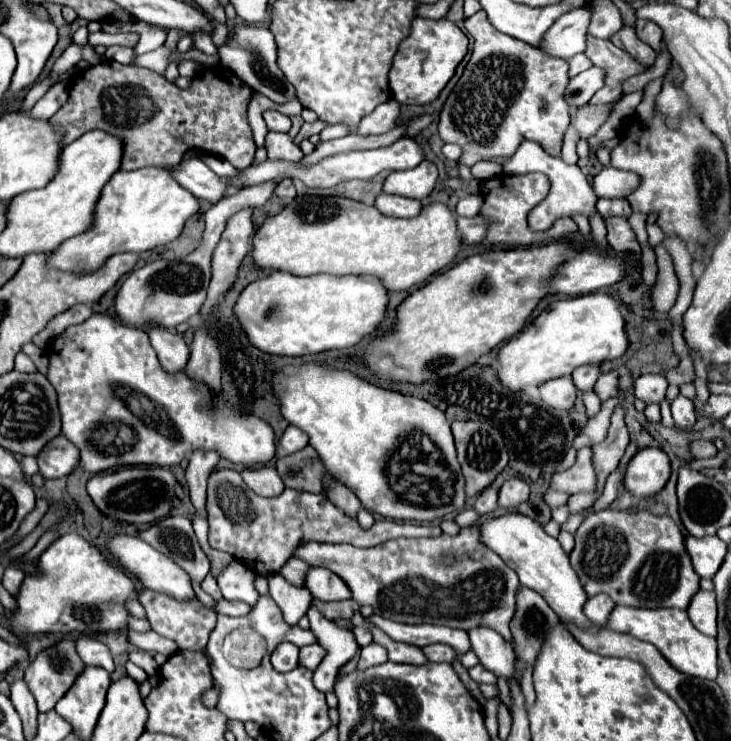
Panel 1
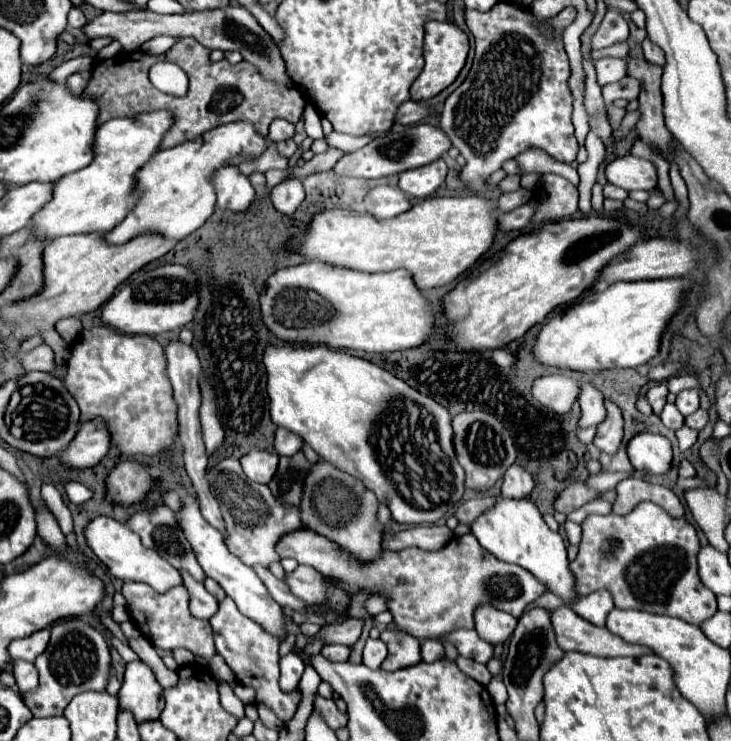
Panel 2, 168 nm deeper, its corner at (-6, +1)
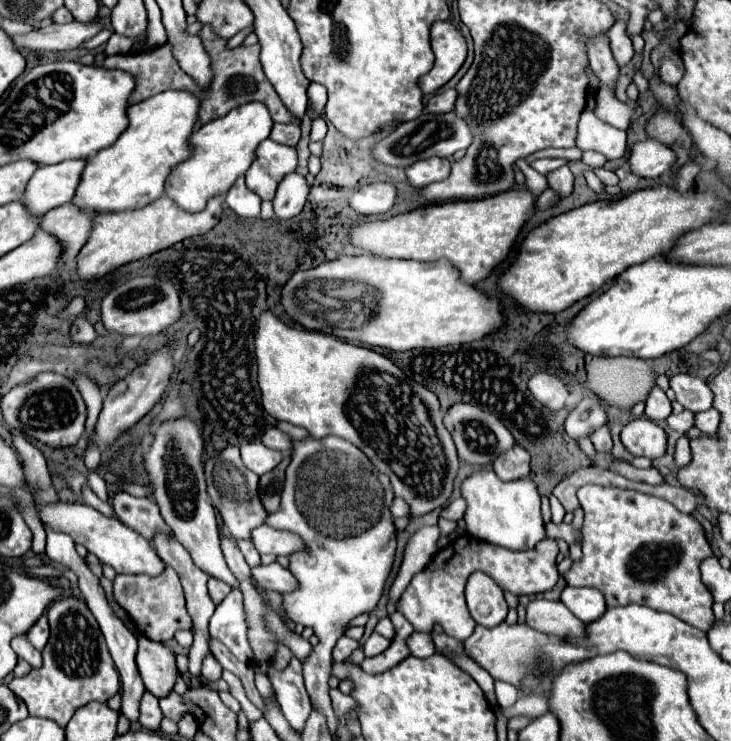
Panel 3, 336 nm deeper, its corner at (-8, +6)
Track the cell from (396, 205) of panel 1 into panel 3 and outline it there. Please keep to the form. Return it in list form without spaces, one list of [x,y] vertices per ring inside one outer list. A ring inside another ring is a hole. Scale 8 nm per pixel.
[[[374,182],[368,186],[362,186],[360,190],[356,190],[348,204],[352,210],[356,210],[358,214],[366,216],[366,214],[384,214],[394,206],[396,200],[396,188],[392,184],[386,182]]]

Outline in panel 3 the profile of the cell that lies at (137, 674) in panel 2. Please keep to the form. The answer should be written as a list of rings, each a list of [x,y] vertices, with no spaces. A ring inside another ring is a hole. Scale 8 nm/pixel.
[[[140,636],[136,664],[138,664],[146,690],[158,698],[168,696],[168,692],[172,690],[176,676],[178,676],[176,656],[174,656],[172,648],[160,644],[160,642],[148,640],[146,636]]]

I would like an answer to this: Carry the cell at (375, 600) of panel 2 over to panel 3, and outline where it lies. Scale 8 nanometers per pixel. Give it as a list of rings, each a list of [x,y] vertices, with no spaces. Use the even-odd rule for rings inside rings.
[[[426,526],[426,528],[420,528],[410,538],[410,542],[404,550],[404,560],[402,560],[400,572],[390,588],[392,602],[400,598],[400,594],[408,586],[408,582],[412,580],[412,576],[418,574],[420,570],[424,570],[424,566],[428,566],[432,562],[434,554],[438,552],[438,536],[440,536],[438,526]]]

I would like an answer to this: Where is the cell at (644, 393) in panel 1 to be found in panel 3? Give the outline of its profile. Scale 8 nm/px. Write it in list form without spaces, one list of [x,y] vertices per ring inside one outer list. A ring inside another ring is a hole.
[[[658,386],[650,392],[648,400],[646,400],[646,410],[644,410],[646,418],[658,422],[658,420],[666,420],[670,414],[672,414],[672,406],[670,406],[670,400],[666,396],[664,390],[660,390]]]

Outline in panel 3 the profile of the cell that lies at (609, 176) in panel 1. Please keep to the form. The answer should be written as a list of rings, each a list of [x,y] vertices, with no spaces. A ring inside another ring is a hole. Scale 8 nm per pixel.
[[[652,138],[636,142],[628,160],[630,172],[642,178],[658,178],[666,174],[674,164],[676,152],[670,146]]]

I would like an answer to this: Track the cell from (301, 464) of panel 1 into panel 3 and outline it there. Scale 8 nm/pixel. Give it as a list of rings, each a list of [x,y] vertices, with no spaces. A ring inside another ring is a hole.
[[[284,458],[272,472],[260,476],[260,488],[258,488],[258,494],[260,494],[260,500],[266,508],[268,514],[276,512],[278,506],[280,506],[280,492],[282,492],[282,482],[284,482],[284,470],[288,466],[288,458]]]

